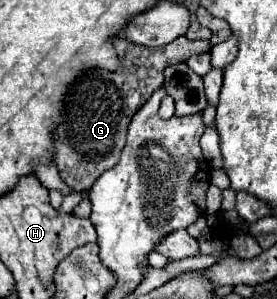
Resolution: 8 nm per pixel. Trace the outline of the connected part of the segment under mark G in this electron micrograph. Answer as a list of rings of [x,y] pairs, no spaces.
[[[187,36],[175,38],[173,42],[165,44],[165,46],[157,46],[157,48],[149,48],[149,46],[139,46],[139,44],[131,44],[125,38],[113,38],[111,40],[117,56],[119,56],[119,70],[109,72],[103,68],[93,68],[83,72],[73,84],[71,90],[65,94],[63,98],[63,116],[65,122],[57,124],[57,128],[53,130],[51,138],[55,144],[55,154],[53,154],[53,164],[59,170],[59,176],[63,178],[63,182],[73,188],[73,190],[87,190],[93,186],[93,182],[103,174],[103,170],[109,170],[115,166],[115,162],[119,160],[119,152],[125,146],[125,134],[127,134],[127,126],[133,118],[133,114],[143,106],[143,102],[153,94],[153,90],[157,90],[163,84],[163,70],[169,64],[175,62],[185,62],[189,56],[193,54],[203,54],[211,50],[209,40],[189,40]]]

